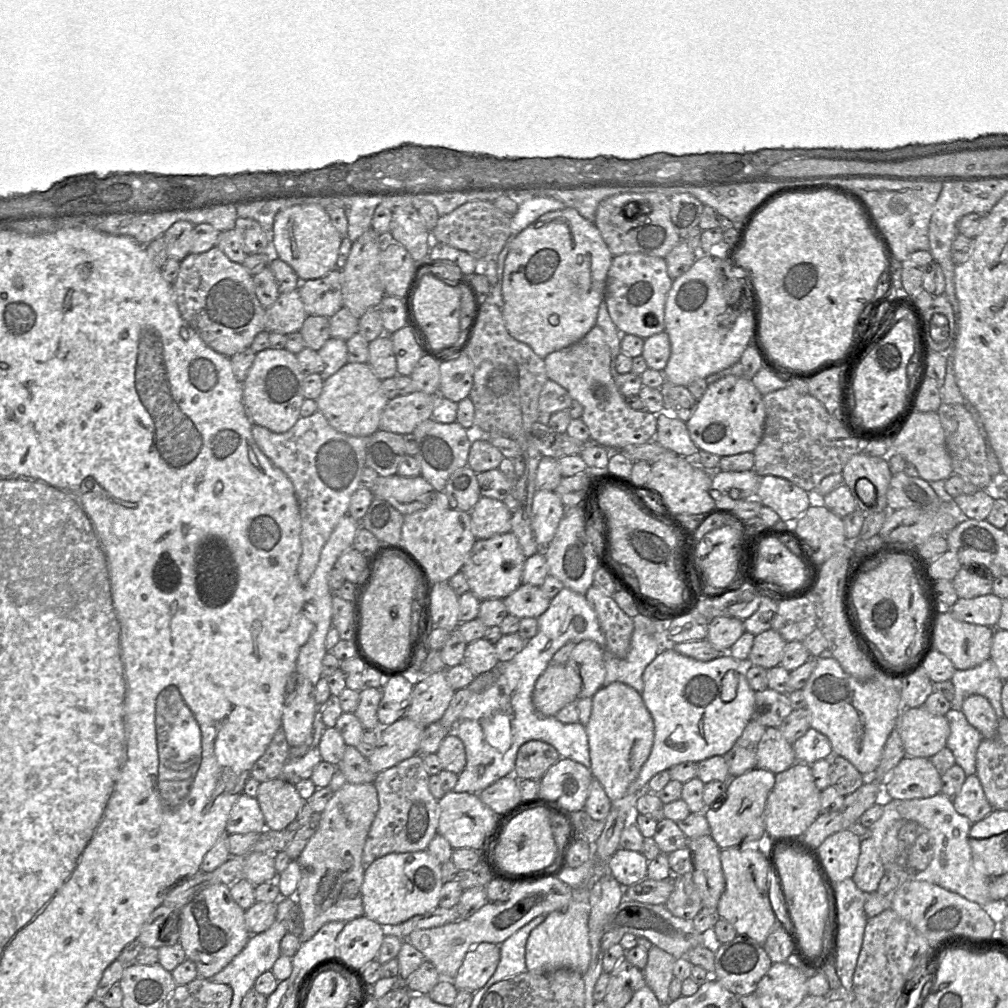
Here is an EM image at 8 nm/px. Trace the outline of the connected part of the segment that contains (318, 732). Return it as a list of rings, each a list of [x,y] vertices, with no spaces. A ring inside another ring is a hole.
[[[318,709],[317,726],[313,732],[308,752],[299,759],[287,760],[280,775],[282,779],[296,785],[303,779],[311,778],[314,768],[322,761],[320,740],[325,728],[325,725],[320,722],[320,712]]]

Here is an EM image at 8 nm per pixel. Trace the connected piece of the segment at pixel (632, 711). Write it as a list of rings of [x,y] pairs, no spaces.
[[[622,682],[604,685],[592,697],[592,711],[586,733],[591,758],[590,770],[613,803],[626,795],[652,750],[654,721],[641,693]]]

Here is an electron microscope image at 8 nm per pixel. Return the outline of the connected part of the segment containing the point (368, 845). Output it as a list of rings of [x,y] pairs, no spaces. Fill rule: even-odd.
[[[417,754],[376,775],[373,782],[379,800],[379,810],[370,827],[363,849],[362,862],[366,869],[374,860],[390,853],[427,850],[437,834],[440,808],[429,790],[429,774],[423,755]]]

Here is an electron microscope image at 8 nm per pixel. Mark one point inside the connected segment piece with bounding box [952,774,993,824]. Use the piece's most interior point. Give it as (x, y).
(971, 802)

